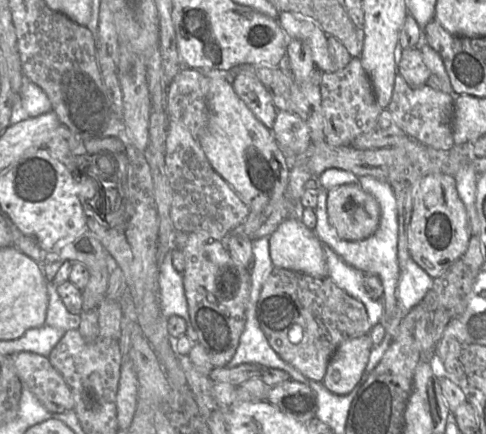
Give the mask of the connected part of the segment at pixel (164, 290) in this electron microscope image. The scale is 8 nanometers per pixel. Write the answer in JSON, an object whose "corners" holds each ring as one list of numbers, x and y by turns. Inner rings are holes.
{"corners":[[170,251,158,264,158,288,162,314,165,317,178,315,184,318,187,322,185,335,193,342,198,342,197,335,189,322,183,276,173,266]]}

